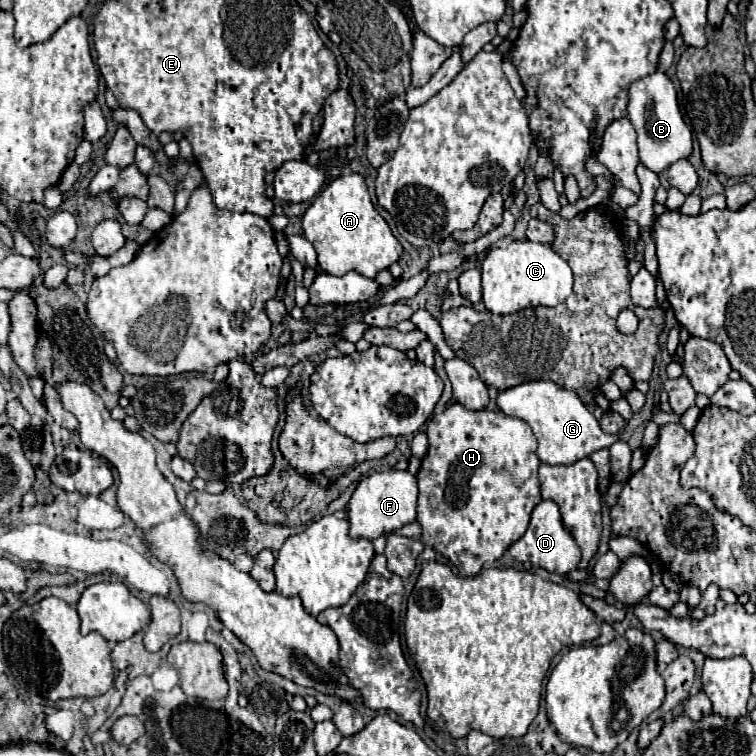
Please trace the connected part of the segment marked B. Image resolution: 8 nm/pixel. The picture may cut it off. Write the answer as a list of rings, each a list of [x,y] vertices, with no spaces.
[[[653,72],[629,86],[629,120],[637,130],[639,160],[655,174],[667,170],[671,164],[685,160],[693,152],[693,138],[689,126],[683,122],[677,104],[677,90],[665,72]]]

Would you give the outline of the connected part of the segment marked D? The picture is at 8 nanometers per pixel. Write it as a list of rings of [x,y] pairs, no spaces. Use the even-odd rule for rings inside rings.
[[[543,500],[541,504],[535,506],[527,532],[515,544],[511,544],[509,554],[519,564],[527,564],[529,562],[529,564],[545,568],[547,572],[559,574],[559,576],[567,576],[581,562],[581,548],[575,544],[573,536],[567,532],[567,528],[563,528],[563,522],[561,522],[561,516],[559,516],[559,508],[551,500]]]

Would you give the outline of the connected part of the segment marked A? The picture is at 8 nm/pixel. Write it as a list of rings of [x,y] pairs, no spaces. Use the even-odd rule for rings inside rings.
[[[345,172],[333,178],[303,214],[303,232],[317,250],[321,270],[331,276],[345,276],[347,272],[357,270],[367,278],[375,278],[379,270],[389,268],[403,254],[399,240],[373,208],[367,184],[361,174]]]

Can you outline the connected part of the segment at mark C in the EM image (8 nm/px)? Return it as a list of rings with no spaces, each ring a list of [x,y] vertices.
[[[513,240],[507,246],[491,248],[481,262],[481,274],[483,302],[493,314],[515,314],[535,306],[559,306],[569,298],[573,282],[569,264],[551,246],[531,240]]]

